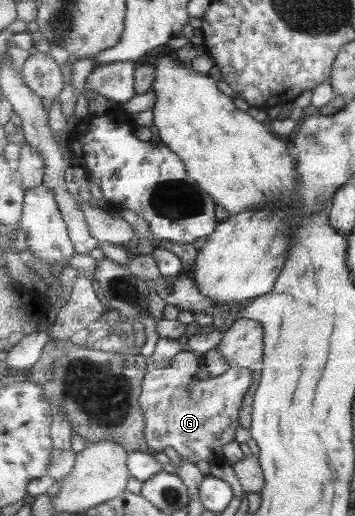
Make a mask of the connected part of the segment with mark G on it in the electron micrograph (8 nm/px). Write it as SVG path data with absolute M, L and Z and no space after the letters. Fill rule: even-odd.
M182 350L172 362L170 367L150 367L143 381L143 395L141 406L143 417L147 423L144 430L147 444L154 452L164 451L172 447L182 459L196 461L206 460L210 464L224 463L224 448L234 441L236 431L240 427L240 409L246 391L252 385L252 369L244 367L230 367L220 376L201 380L195 378L196 371L200 369L200 354L194 351Z

